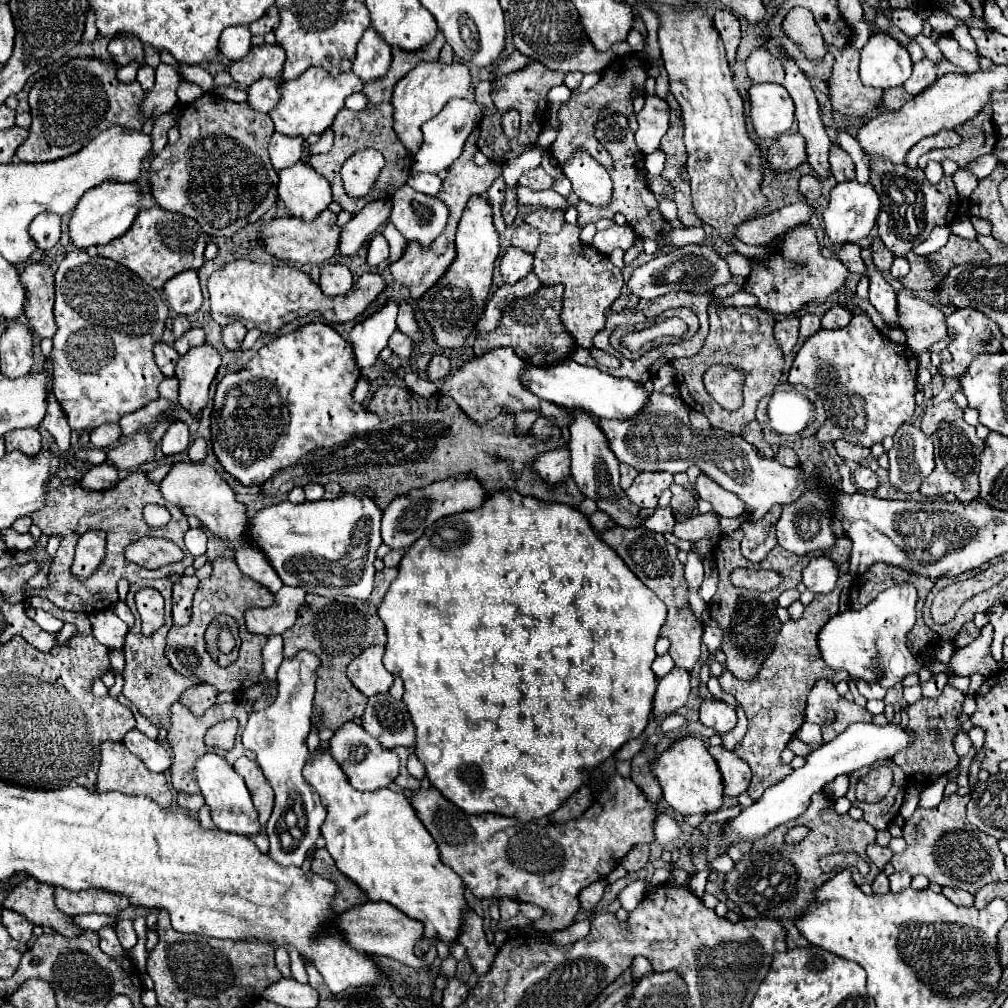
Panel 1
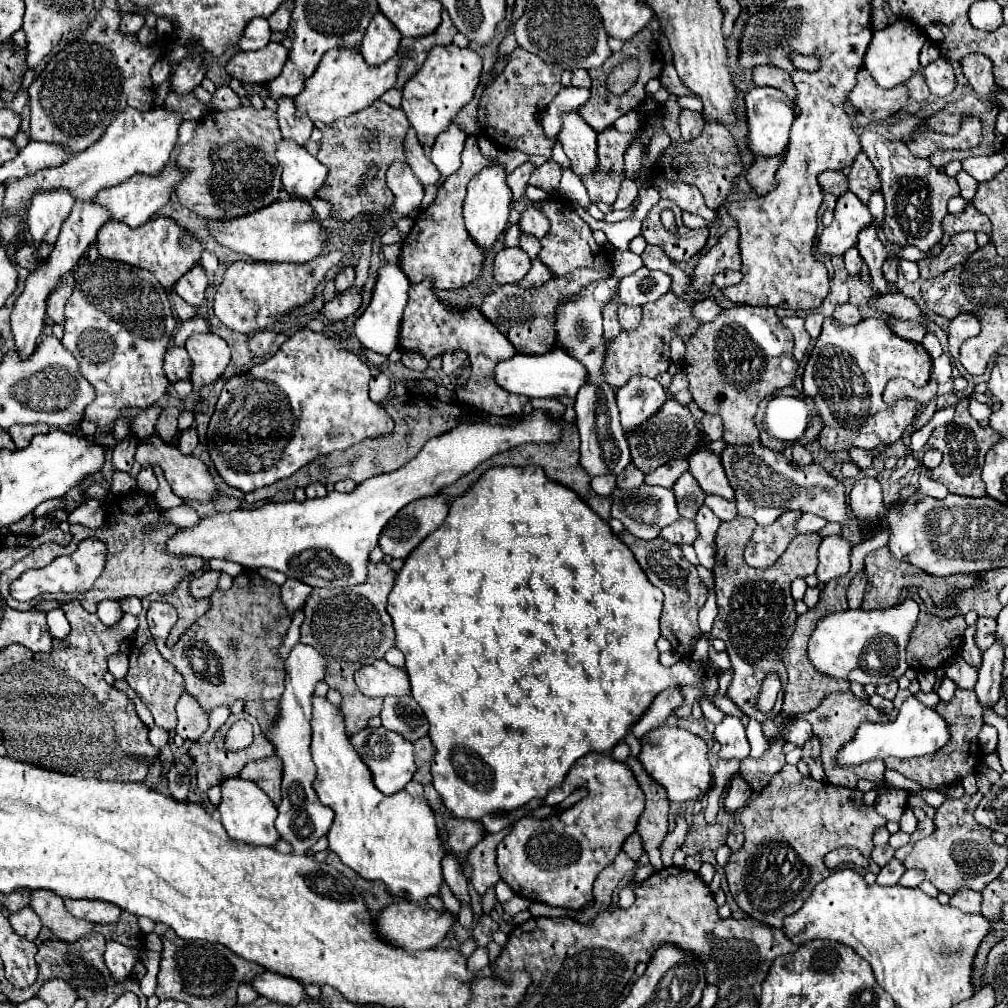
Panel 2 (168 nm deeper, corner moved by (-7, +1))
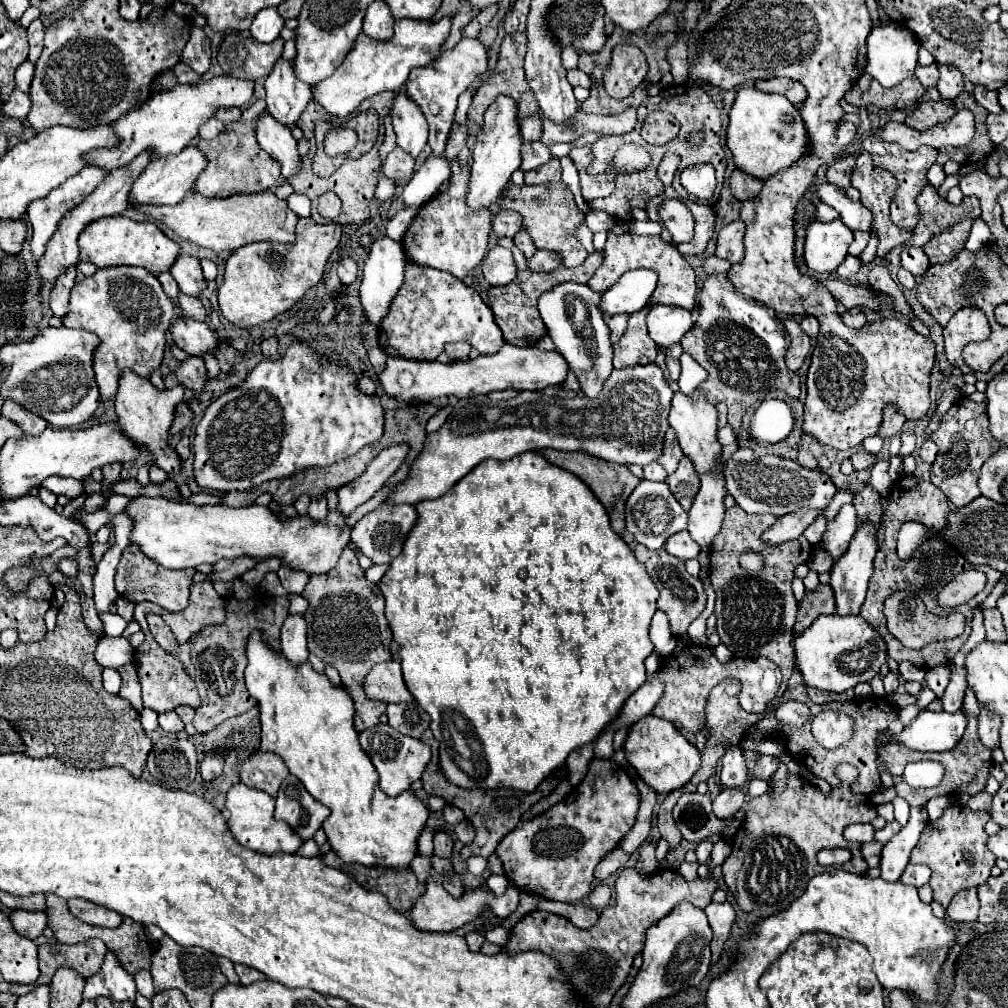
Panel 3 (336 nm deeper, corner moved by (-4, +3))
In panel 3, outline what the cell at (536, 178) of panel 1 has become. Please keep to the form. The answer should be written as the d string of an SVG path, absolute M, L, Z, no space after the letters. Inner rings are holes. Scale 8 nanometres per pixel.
M552 158L550 162L546 162L544 166L536 168L536 170L530 170L524 174L524 180L528 184L546 184L546 182L558 182L560 180L560 162L556 158Z

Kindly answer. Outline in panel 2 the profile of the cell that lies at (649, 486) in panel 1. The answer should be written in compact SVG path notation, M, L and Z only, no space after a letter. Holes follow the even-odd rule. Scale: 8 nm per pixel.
M675 458L675 460L671 460L669 464L659 466L653 474L645 476L645 484L649 484L649 486L655 486L655 484L657 484L657 486L663 486L663 488L671 488L673 482L675 482L687 468L689 468L689 464L687 464L685 458Z

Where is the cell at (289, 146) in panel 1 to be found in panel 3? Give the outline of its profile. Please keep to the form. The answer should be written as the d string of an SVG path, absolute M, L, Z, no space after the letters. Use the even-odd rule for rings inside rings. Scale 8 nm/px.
M278 60L270 76L264 80L264 88L270 116L274 116L276 122L288 128L292 128L298 122L306 104L312 100L310 86L302 84L294 76L292 62Z

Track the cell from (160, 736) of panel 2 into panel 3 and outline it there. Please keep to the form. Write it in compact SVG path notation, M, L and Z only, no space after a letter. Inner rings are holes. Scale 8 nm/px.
M144 708L144 710L140 712L140 722L142 722L142 728L144 728L146 732L154 732L154 730L160 728L160 726L158 726L158 714L152 712L150 708Z

